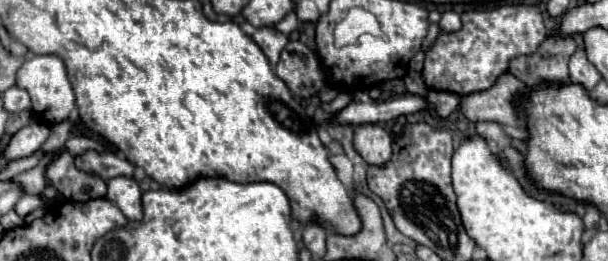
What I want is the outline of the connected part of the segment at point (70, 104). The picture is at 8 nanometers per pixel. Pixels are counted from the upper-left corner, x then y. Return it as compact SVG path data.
M35 55L31 59L27 59L21 69L17 71L17 87L29 91L31 101L33 101L33 113L43 115L45 117L39 121L45 121L47 125L55 125L63 119L67 119L71 115L71 109L75 107L75 95L73 95L73 87L67 79L67 71L65 71L65 63L61 57L57 55Z

